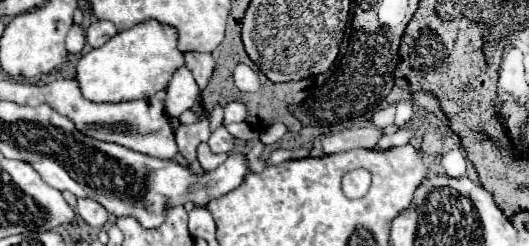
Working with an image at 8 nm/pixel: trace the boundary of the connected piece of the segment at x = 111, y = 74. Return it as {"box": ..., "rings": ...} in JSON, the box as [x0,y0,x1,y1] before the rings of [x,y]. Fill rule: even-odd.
{"box":[76,21,184,103],"rings":[[[146,21],[134,29],[120,31],[106,45],[88,51],[76,65],[76,81],[84,99],[92,103],[122,103],[152,97],[166,89],[174,69],[184,65],[184,55],[178,53],[176,33],[158,21]]]}

